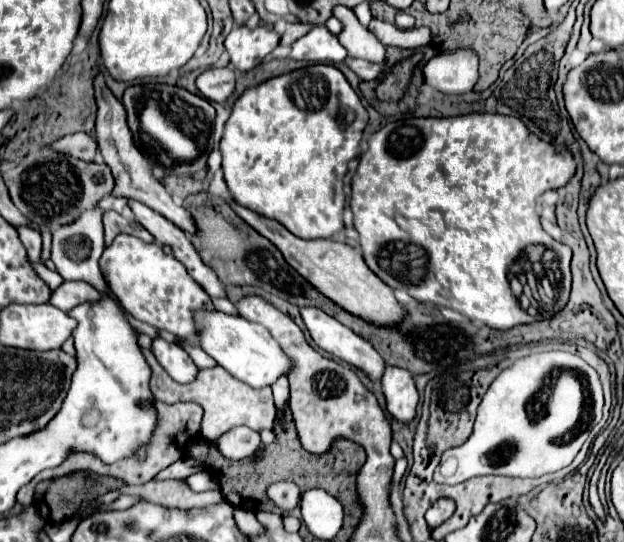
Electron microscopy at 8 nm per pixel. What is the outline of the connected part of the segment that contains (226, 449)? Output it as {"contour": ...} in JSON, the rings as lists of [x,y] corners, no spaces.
{"contour":[[[239,426],[226,432],[213,443],[226,458],[242,460],[260,446],[260,434],[246,426]]]}

